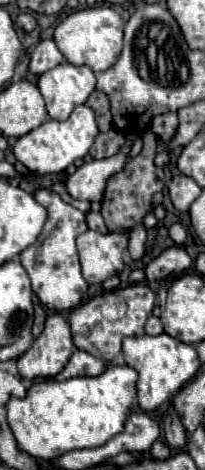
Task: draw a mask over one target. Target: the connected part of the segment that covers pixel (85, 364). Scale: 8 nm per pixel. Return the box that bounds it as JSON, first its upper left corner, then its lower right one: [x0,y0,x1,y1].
[54,349,106,381]

